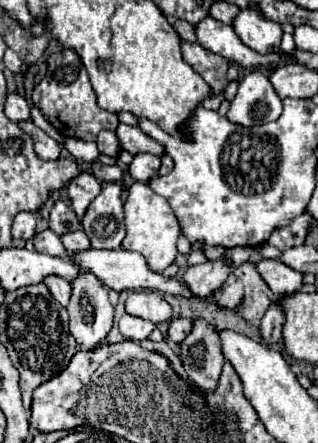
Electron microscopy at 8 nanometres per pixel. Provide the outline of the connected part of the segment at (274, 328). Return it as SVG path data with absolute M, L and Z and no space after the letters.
M273 303L267 313L263 315L261 319L261 325L259 325L259 333L261 333L261 339L267 343L267 345L275 345L277 341L281 341L281 327L285 323L285 315L281 311L281 307L277 303Z

